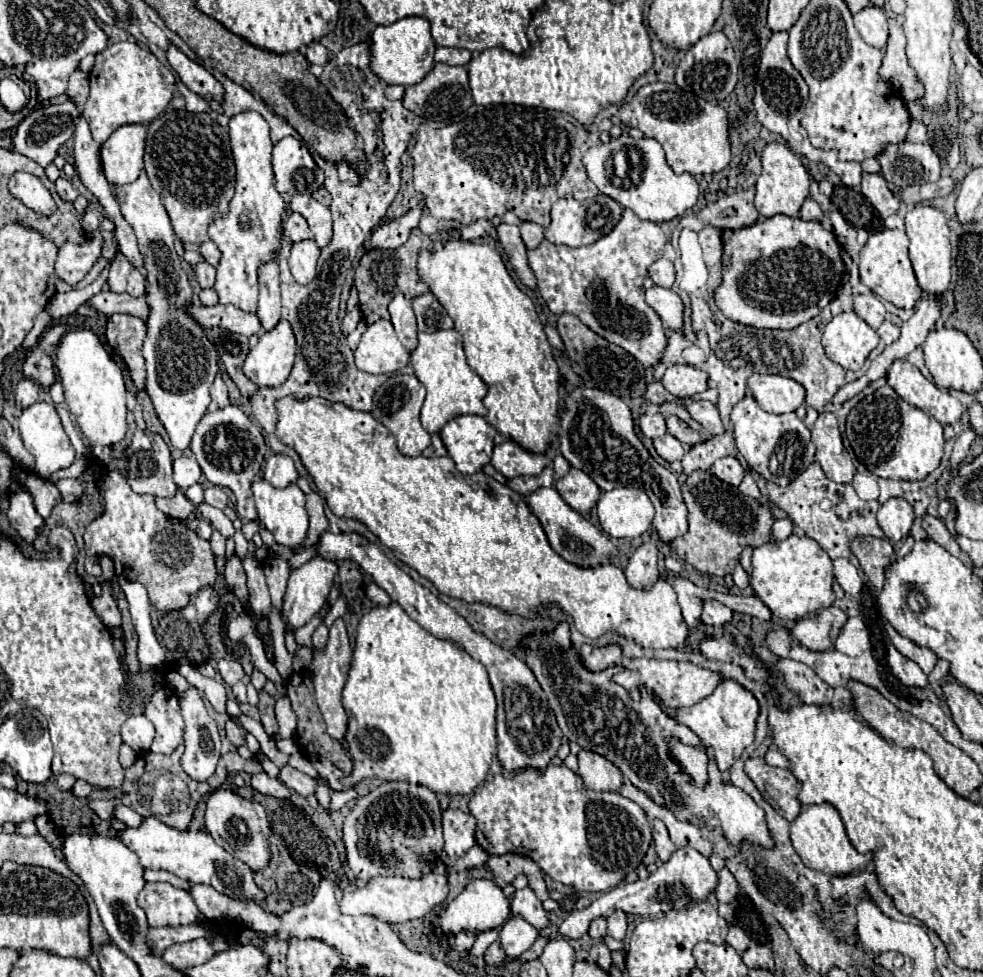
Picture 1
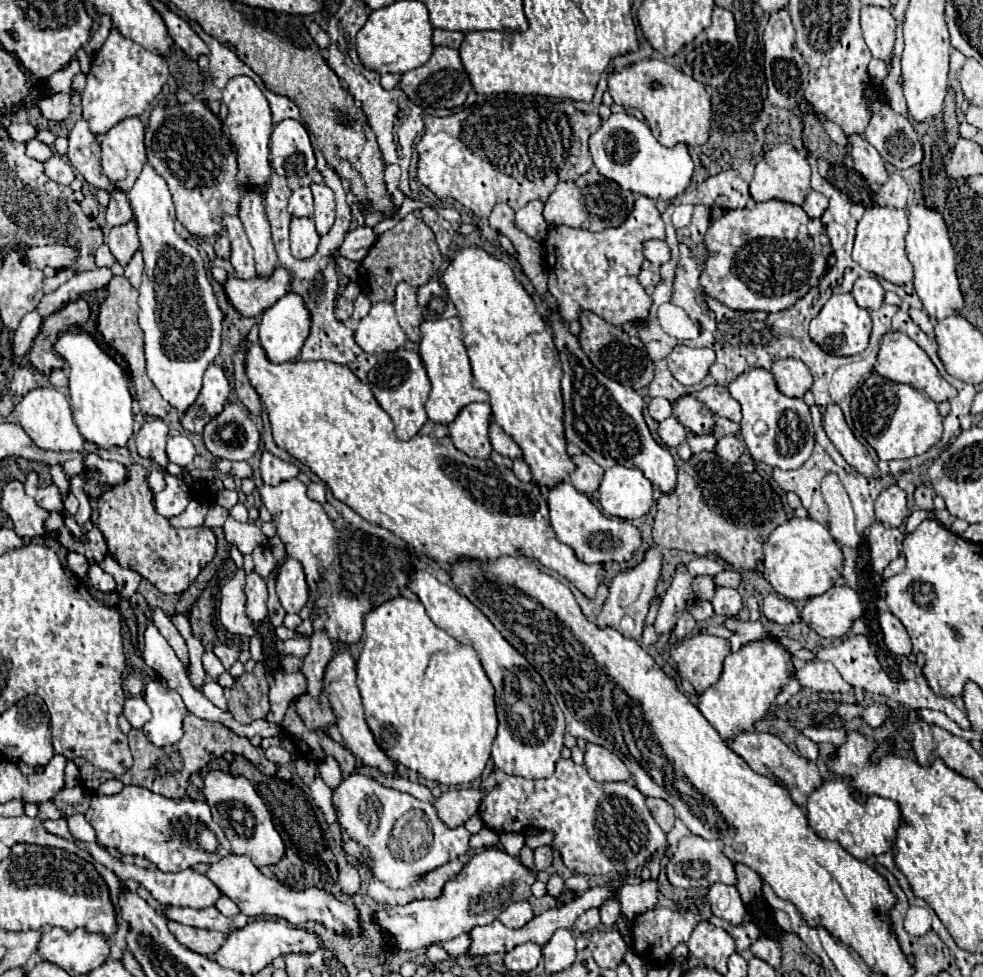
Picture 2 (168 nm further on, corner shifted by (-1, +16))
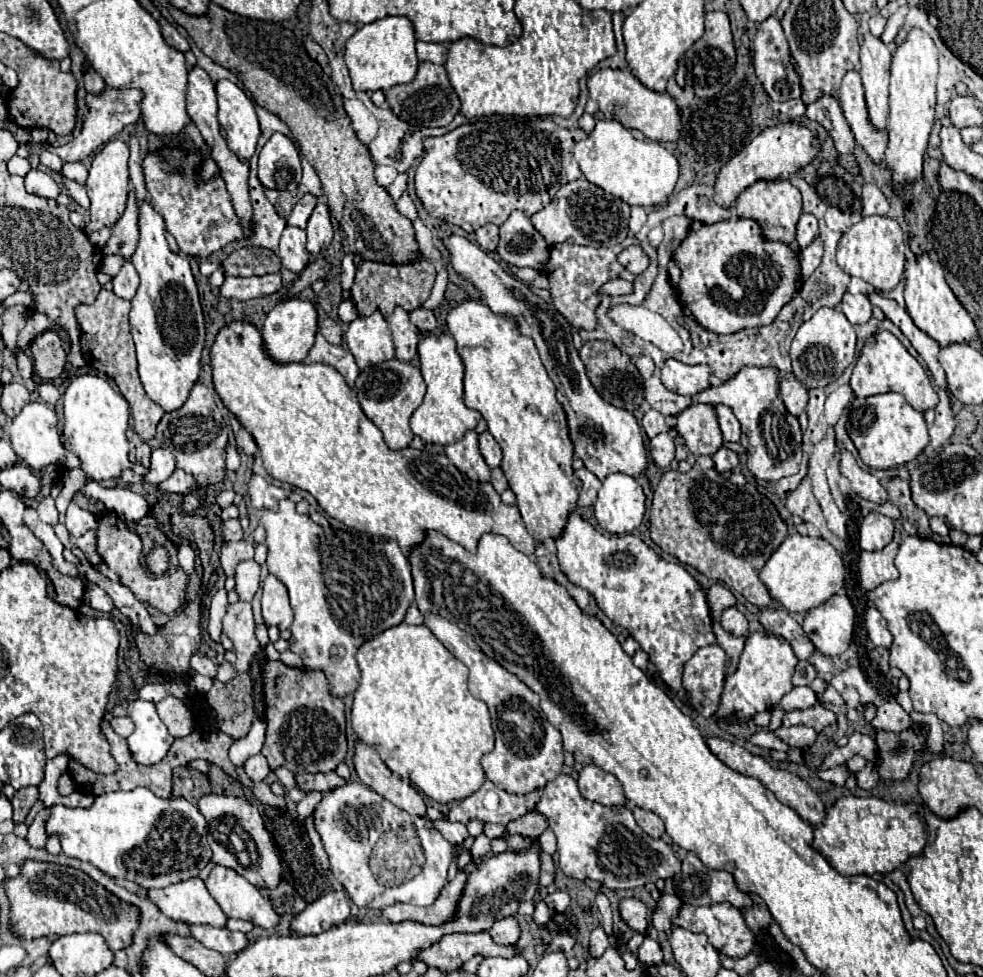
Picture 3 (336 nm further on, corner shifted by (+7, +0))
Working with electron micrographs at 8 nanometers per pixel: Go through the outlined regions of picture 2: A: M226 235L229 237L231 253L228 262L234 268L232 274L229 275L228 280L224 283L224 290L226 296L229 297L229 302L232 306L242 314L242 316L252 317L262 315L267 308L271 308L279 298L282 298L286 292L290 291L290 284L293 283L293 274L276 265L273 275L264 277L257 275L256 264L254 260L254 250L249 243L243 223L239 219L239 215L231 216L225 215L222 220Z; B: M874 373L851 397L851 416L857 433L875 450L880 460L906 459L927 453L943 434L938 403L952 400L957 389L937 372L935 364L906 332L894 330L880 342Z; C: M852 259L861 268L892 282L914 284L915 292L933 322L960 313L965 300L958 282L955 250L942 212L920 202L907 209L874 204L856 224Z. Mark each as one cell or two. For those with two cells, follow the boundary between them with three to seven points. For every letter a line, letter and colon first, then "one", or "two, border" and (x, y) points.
A: two, border (229, 275), (243, 279), (251, 279), (257, 275)
B: two, border (874, 373), (892, 381), (908, 383), (912, 387), (922, 390), (937, 403)
C: two, border (907, 209), (909, 227), (905, 237), (905, 253), (913, 268), (912, 281)

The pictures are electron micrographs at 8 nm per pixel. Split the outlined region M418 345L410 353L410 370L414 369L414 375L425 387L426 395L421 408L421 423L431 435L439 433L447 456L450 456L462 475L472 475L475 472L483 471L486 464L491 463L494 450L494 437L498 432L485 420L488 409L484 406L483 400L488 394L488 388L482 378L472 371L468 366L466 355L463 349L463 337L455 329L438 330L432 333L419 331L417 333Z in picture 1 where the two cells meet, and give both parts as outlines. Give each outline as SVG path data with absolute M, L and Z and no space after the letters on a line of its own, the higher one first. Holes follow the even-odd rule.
M442 329L432 333L419 331L417 338L418 345L410 353L409 368L414 369L413 374L426 390L420 416L422 427L432 435L439 433L456 416L487 416L488 409L483 400L488 394L488 388L482 378L468 366L461 334L455 329Z
M462 415L449 420L439 436L462 475L483 471L491 463L494 437L498 434L483 416Z

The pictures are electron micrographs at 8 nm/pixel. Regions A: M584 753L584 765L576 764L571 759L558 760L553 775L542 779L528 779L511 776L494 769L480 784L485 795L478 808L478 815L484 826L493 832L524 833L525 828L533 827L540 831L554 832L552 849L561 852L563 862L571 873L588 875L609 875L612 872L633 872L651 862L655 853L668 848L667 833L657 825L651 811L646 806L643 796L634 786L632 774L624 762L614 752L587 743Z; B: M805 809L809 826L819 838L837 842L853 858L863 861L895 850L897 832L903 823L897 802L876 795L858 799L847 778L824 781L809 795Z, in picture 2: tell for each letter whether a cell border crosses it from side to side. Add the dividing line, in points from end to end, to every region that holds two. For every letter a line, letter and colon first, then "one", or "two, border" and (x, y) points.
A: two, border (583, 765), (586, 767), (588, 774), (597, 781), (630, 781)
B: one

